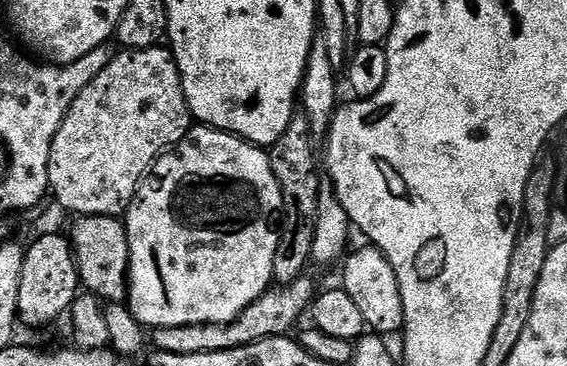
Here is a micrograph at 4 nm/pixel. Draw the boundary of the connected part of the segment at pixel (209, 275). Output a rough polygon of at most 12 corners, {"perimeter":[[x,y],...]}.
{"perimeter":[[193,127],[126,214],[149,330],[268,292],[284,204],[261,146]]}

